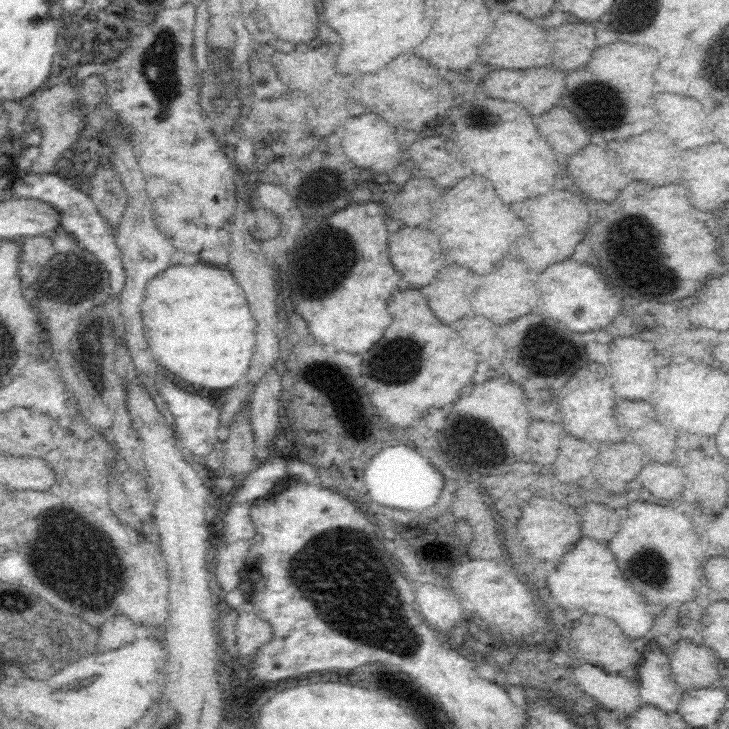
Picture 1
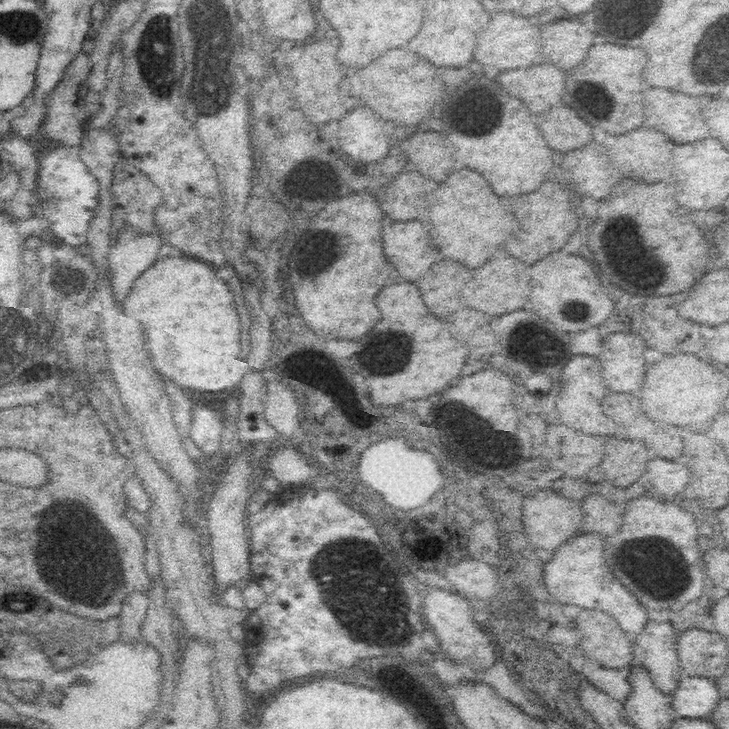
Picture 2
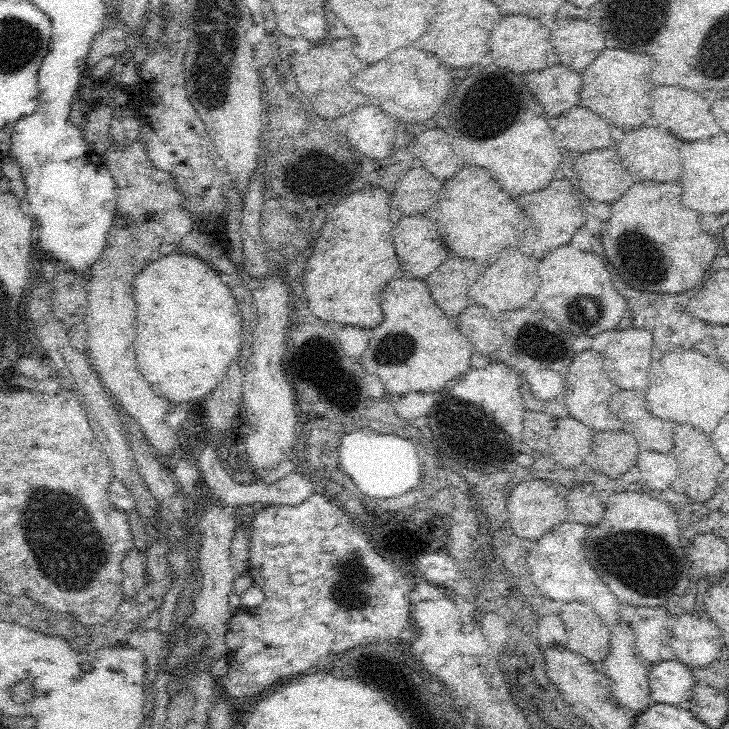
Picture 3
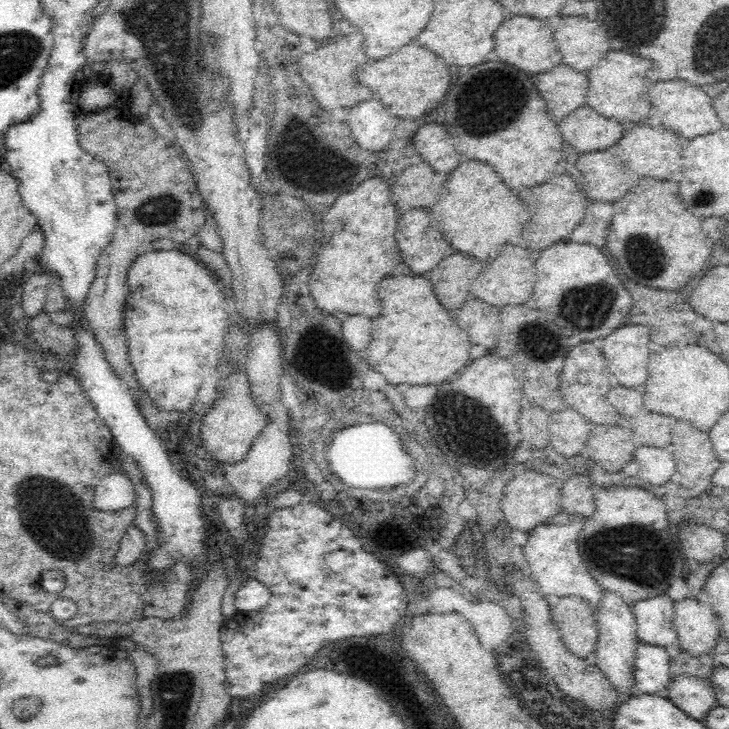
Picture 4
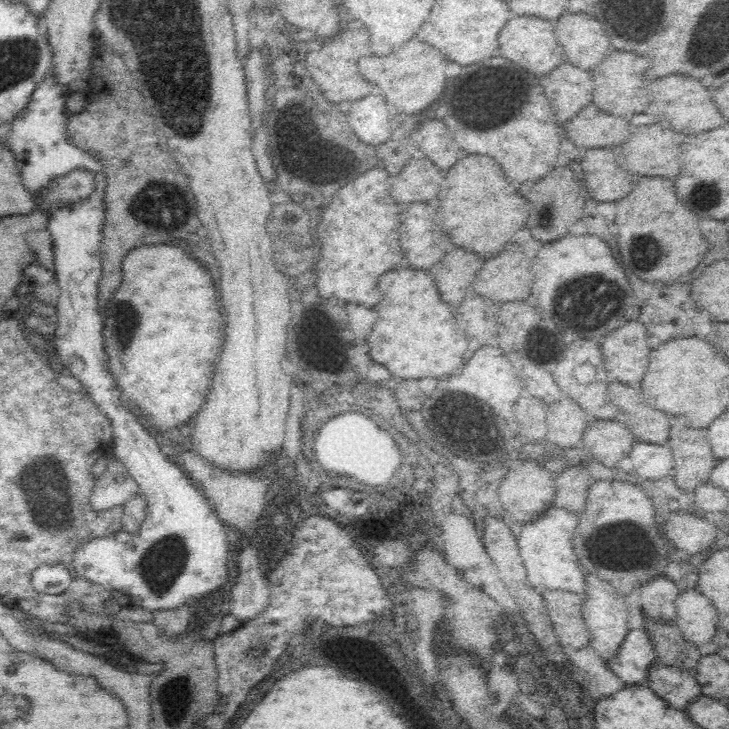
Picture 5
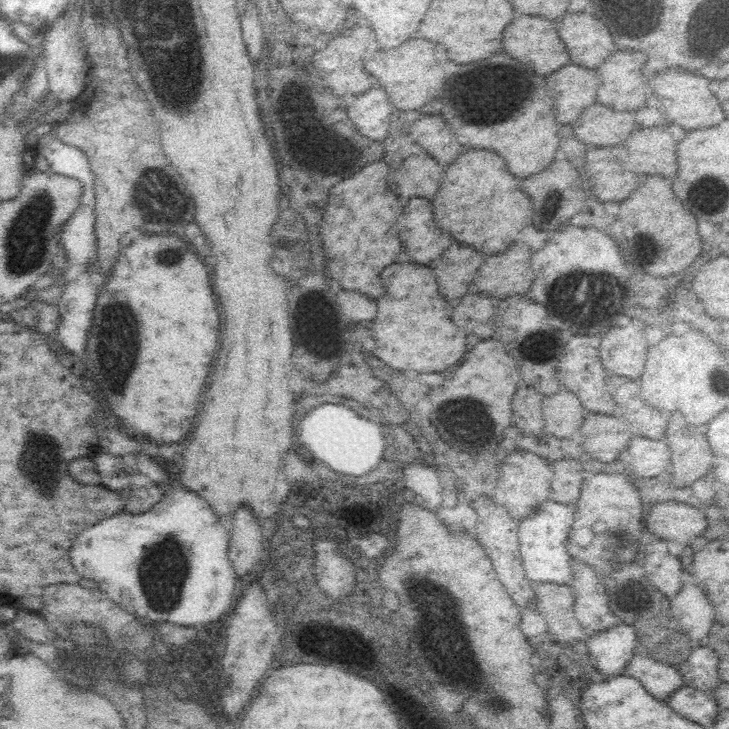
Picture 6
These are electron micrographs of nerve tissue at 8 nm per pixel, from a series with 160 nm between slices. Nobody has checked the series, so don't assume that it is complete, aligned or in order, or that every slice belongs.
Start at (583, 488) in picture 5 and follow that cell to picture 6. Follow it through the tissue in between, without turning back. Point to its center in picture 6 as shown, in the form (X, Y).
(567, 475)

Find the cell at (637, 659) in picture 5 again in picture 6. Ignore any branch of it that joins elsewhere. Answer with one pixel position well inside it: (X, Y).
(613, 649)

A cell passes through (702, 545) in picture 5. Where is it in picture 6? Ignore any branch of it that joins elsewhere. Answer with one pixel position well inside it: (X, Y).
(670, 521)

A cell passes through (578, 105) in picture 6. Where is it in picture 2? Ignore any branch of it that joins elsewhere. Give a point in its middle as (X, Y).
(542, 86)

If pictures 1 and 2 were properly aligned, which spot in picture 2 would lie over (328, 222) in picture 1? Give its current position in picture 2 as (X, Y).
(320, 220)

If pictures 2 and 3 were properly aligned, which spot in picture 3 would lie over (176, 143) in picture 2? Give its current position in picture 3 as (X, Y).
(184, 145)

